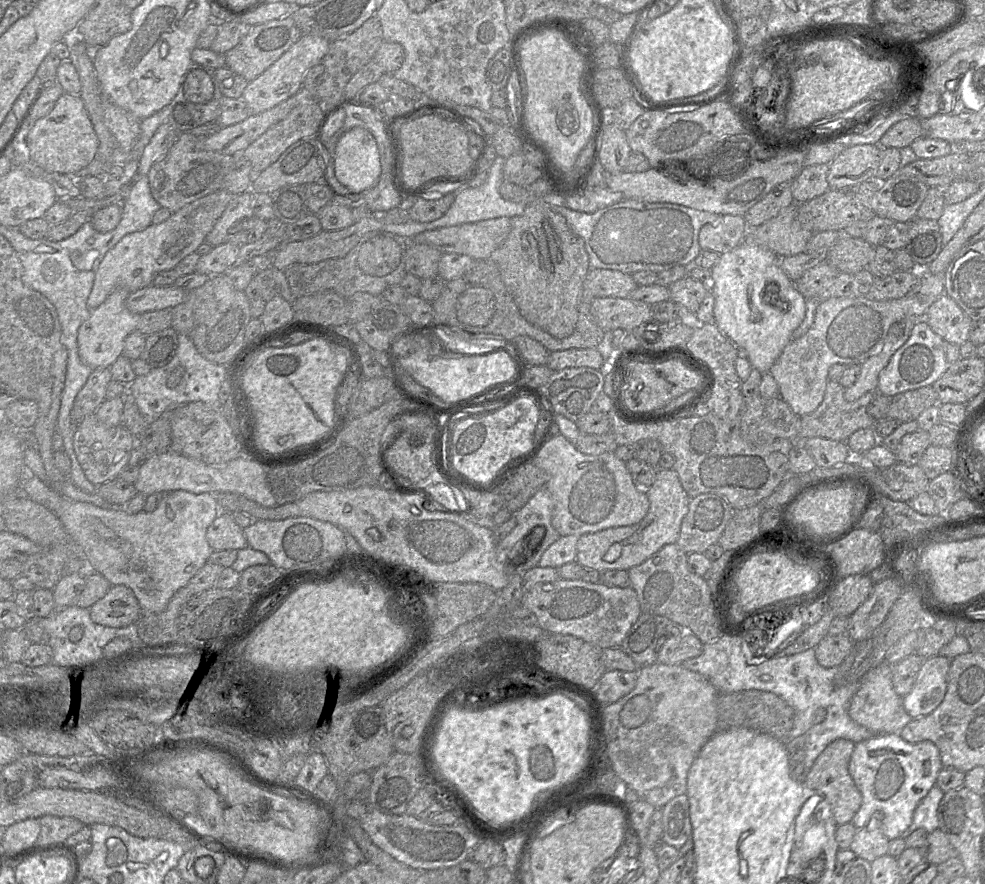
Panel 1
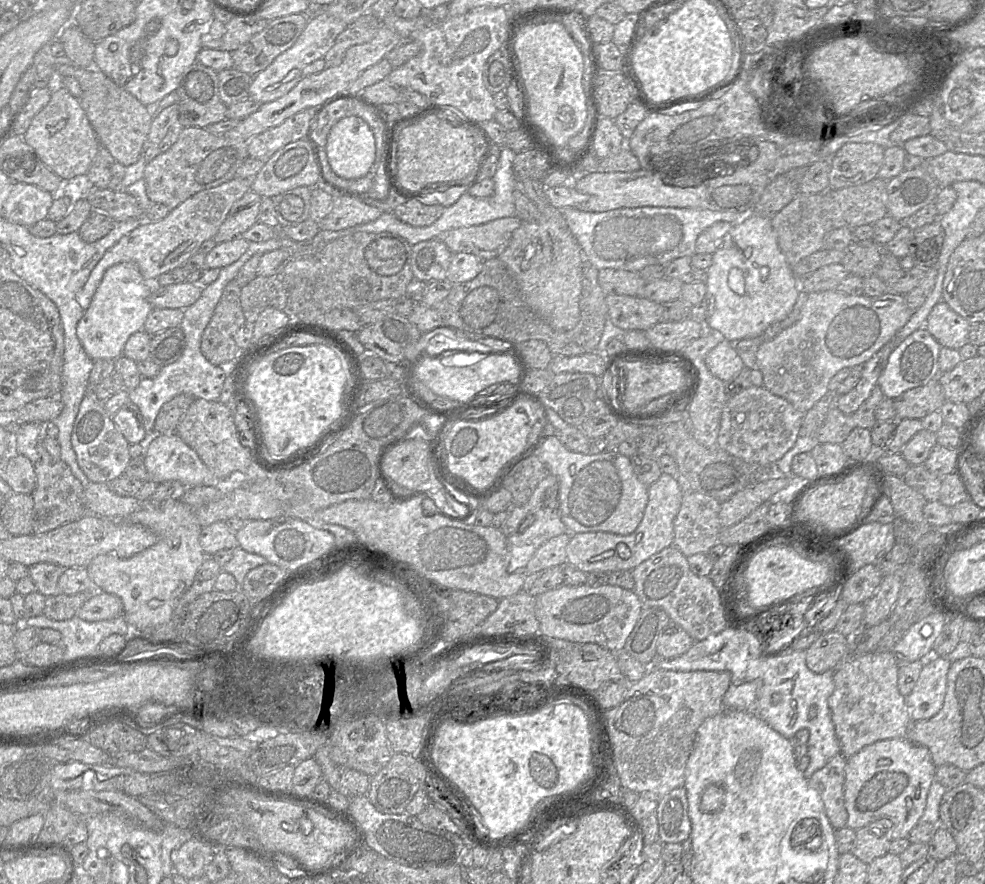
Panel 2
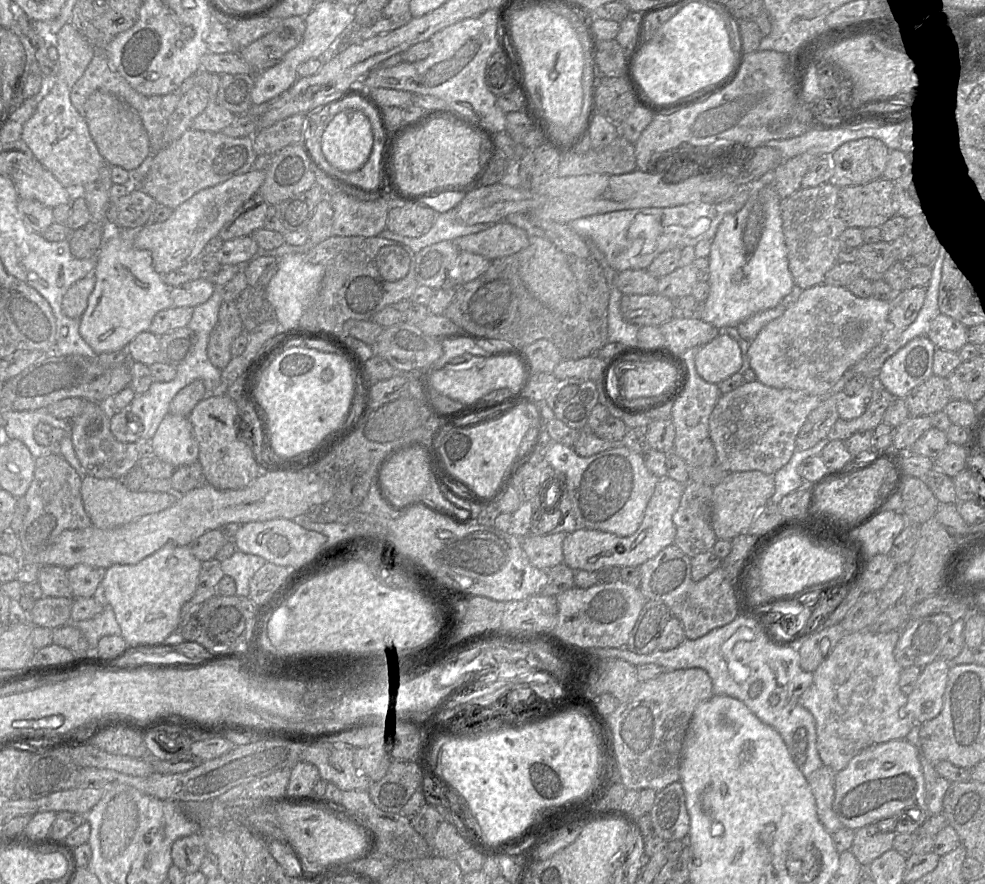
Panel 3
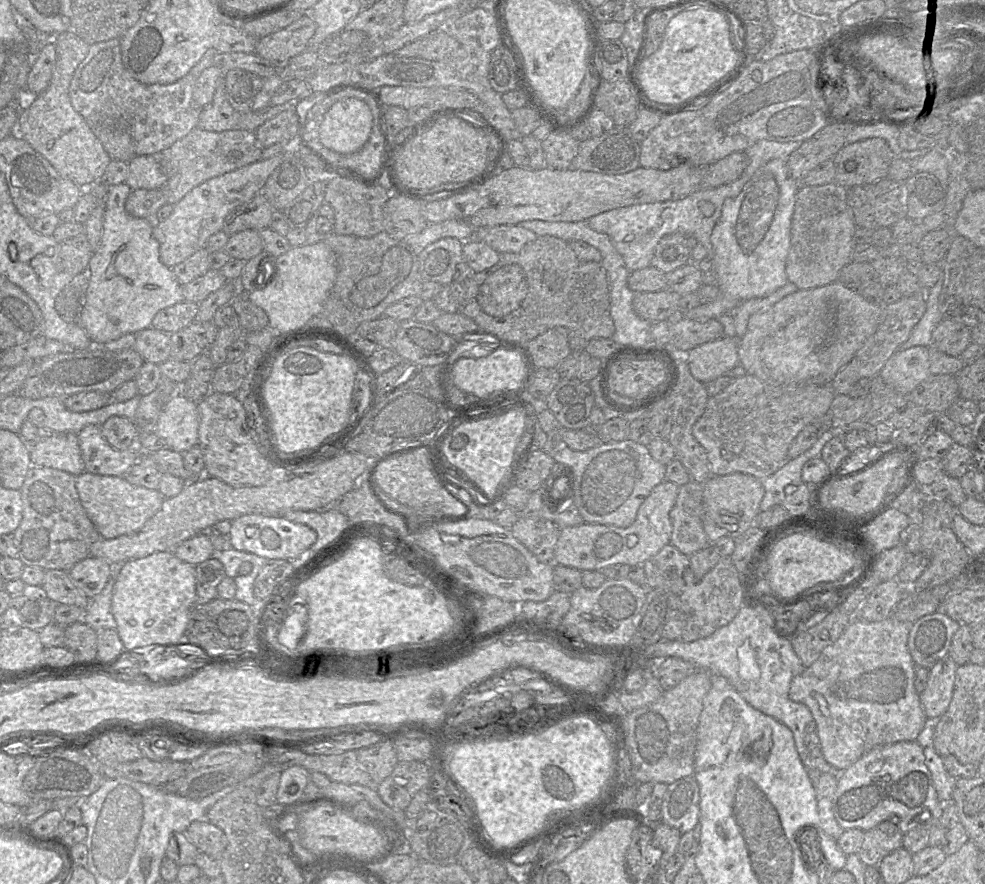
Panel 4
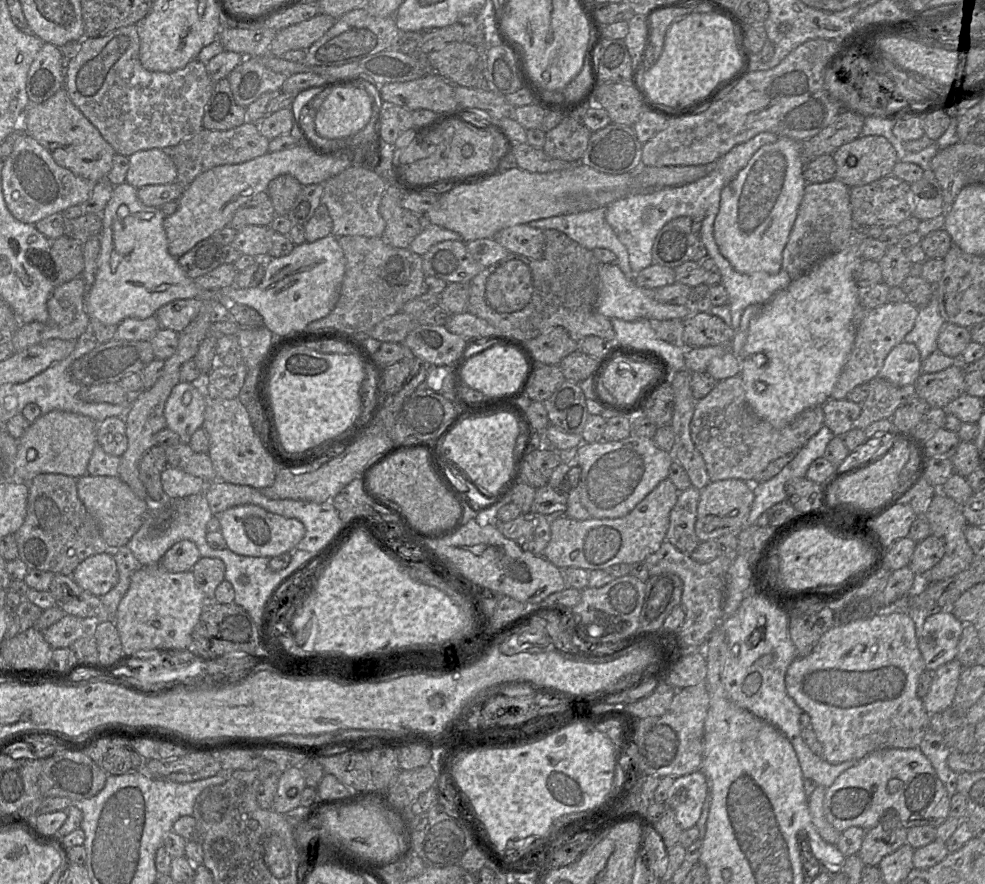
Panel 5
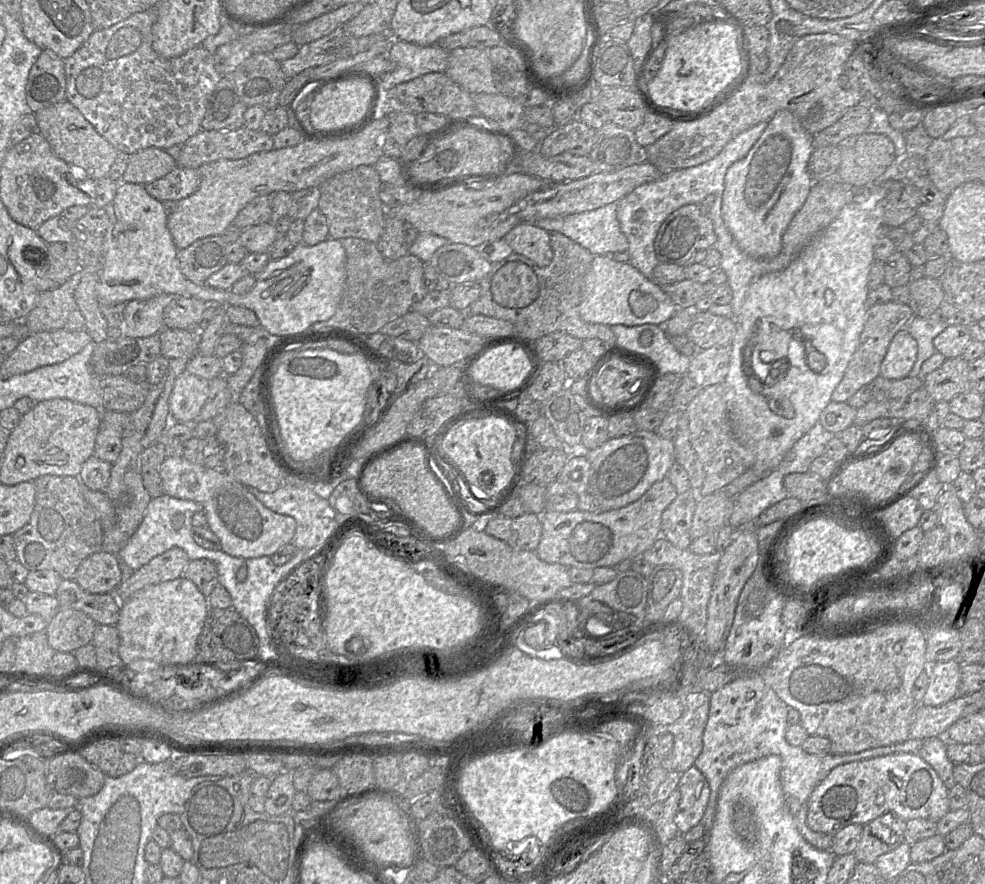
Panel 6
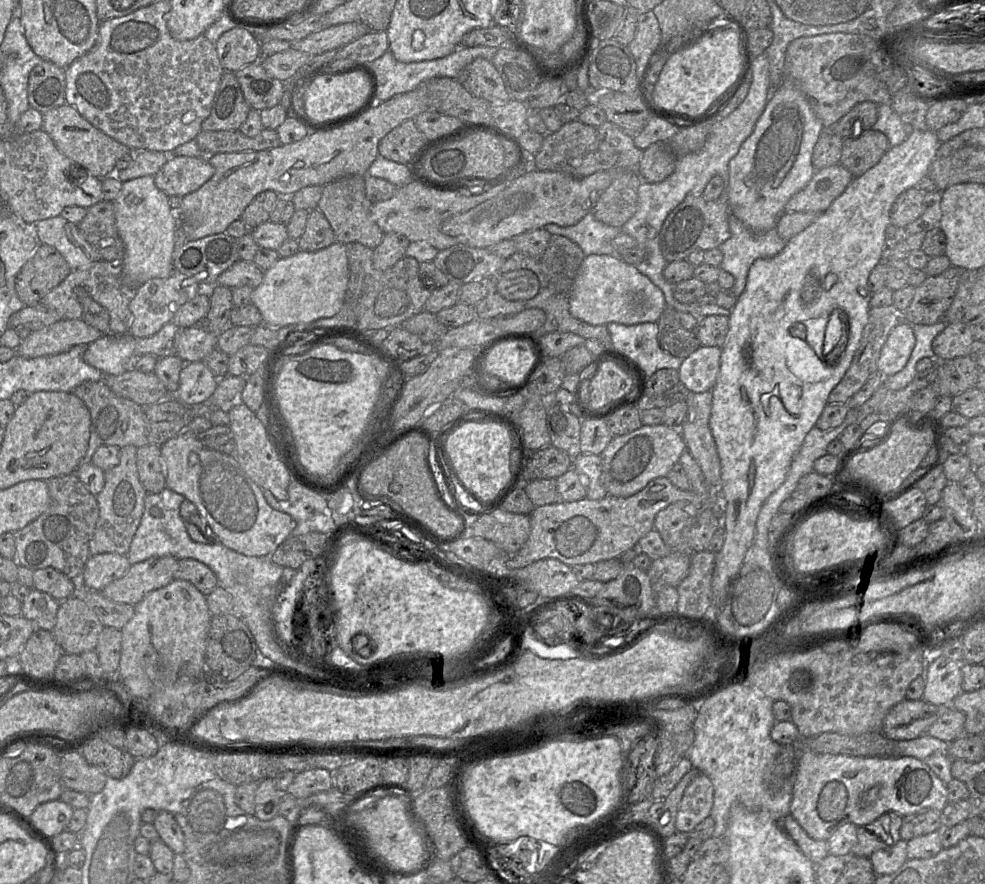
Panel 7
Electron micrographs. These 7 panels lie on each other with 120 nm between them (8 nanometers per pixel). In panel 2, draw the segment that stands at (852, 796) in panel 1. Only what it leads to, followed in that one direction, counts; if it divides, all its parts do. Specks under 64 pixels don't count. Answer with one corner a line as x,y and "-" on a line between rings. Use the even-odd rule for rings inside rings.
839,753
808,780
810,787
822,798
827,817
835,830
846,827
848,818
844,803
846,761

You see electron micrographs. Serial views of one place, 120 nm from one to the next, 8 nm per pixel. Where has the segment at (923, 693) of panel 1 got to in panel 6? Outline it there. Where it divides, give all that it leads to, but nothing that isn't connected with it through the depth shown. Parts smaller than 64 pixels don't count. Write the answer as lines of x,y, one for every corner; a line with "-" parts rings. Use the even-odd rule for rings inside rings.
958,659
929,666
929,685
921,704
939,706
959,695
962,664

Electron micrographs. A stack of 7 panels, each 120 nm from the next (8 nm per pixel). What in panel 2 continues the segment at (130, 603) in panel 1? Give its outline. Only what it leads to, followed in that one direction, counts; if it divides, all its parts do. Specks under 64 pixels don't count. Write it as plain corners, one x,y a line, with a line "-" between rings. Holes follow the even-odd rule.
93,591
76,615
87,622
110,620
123,616
123,604
115,595

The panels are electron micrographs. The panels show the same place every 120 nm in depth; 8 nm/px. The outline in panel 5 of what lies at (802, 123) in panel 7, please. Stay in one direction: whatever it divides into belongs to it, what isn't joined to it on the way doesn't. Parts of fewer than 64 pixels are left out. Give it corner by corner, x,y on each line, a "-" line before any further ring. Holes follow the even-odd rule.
779,137
777,141
760,147
747,165
722,189
713,234
720,253
736,271
745,274
754,272
777,274
782,269
782,253
796,220
807,184
803,177
804,166
801,142

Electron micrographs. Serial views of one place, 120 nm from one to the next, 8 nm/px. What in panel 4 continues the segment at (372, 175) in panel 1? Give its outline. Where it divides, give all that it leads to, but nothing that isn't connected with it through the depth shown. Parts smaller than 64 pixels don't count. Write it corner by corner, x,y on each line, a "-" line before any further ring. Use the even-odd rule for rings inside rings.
346,98
336,102
319,127
323,149
341,155
358,152
368,141
372,130
372,113
364,102

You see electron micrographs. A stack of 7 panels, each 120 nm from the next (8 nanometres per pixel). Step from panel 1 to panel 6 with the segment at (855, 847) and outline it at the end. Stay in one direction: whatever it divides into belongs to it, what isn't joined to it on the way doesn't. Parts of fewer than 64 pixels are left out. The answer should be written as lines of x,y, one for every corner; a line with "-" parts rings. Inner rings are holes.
884,814
863,826
861,839
854,851
858,863
875,863
877,858
888,853
904,842
906,821
894,814

